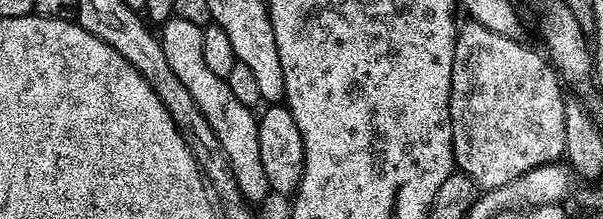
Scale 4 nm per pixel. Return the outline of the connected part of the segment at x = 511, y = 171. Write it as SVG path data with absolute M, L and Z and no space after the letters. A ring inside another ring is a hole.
M475 22L461 23L456 34L456 45L454 46L454 66L452 67L452 81L450 82L450 126L452 127L452 148L456 151L455 167L467 174L476 183L477 189L487 190L506 186L506 182L514 182L522 174L534 170L543 164L557 163L564 156L566 146L566 114L564 113L564 101L566 99L565 89L562 81L556 75L555 68L543 55L540 56L532 48L527 48L527 43L511 40L502 34L494 34L486 24Z

